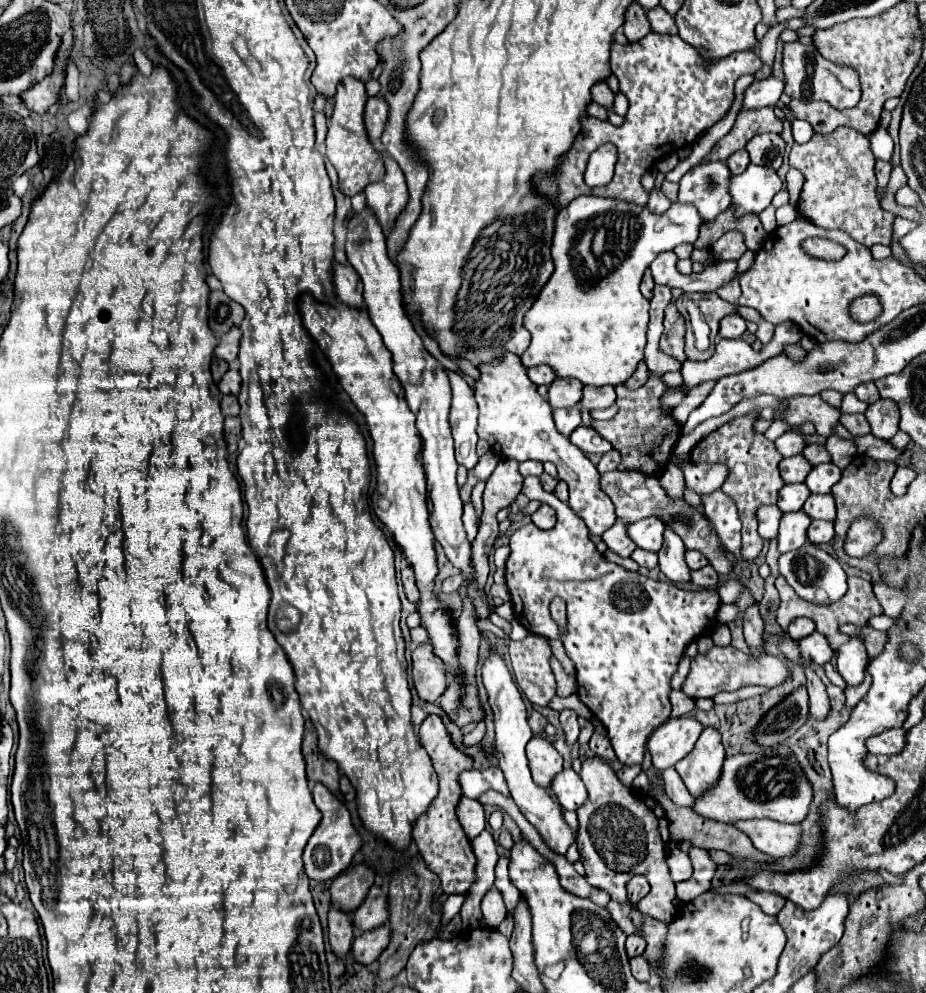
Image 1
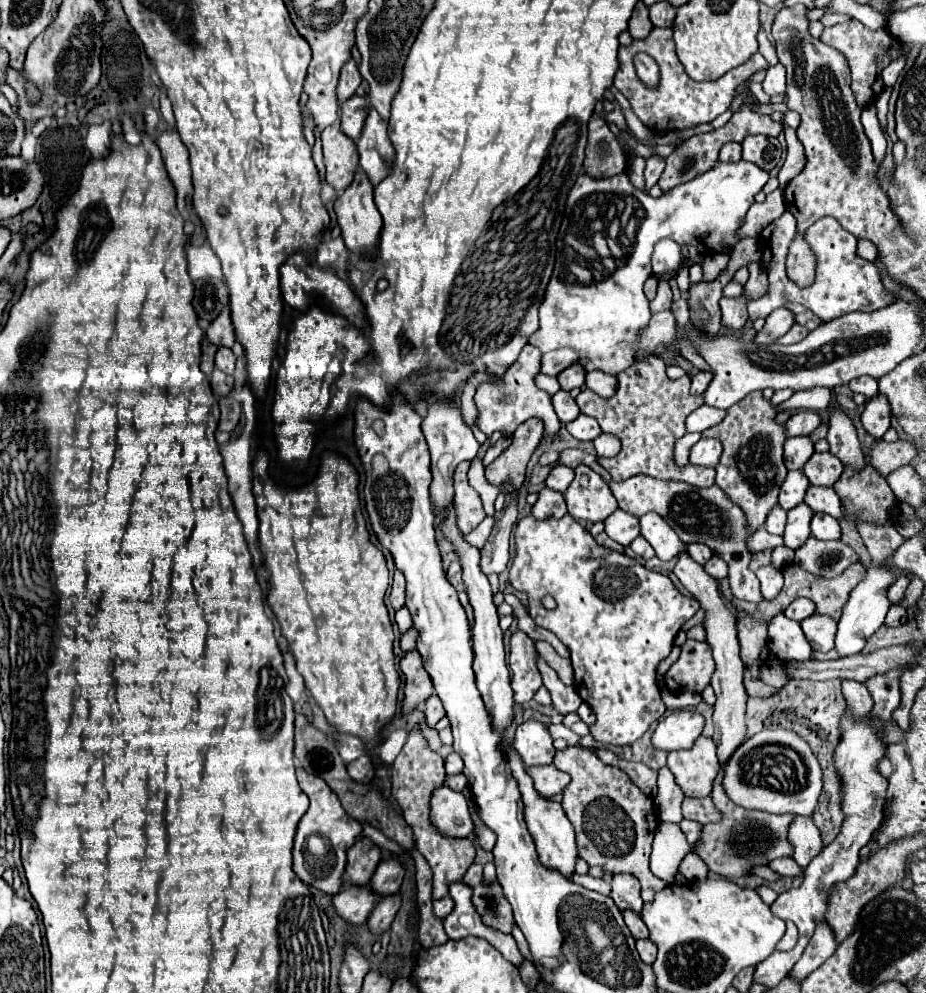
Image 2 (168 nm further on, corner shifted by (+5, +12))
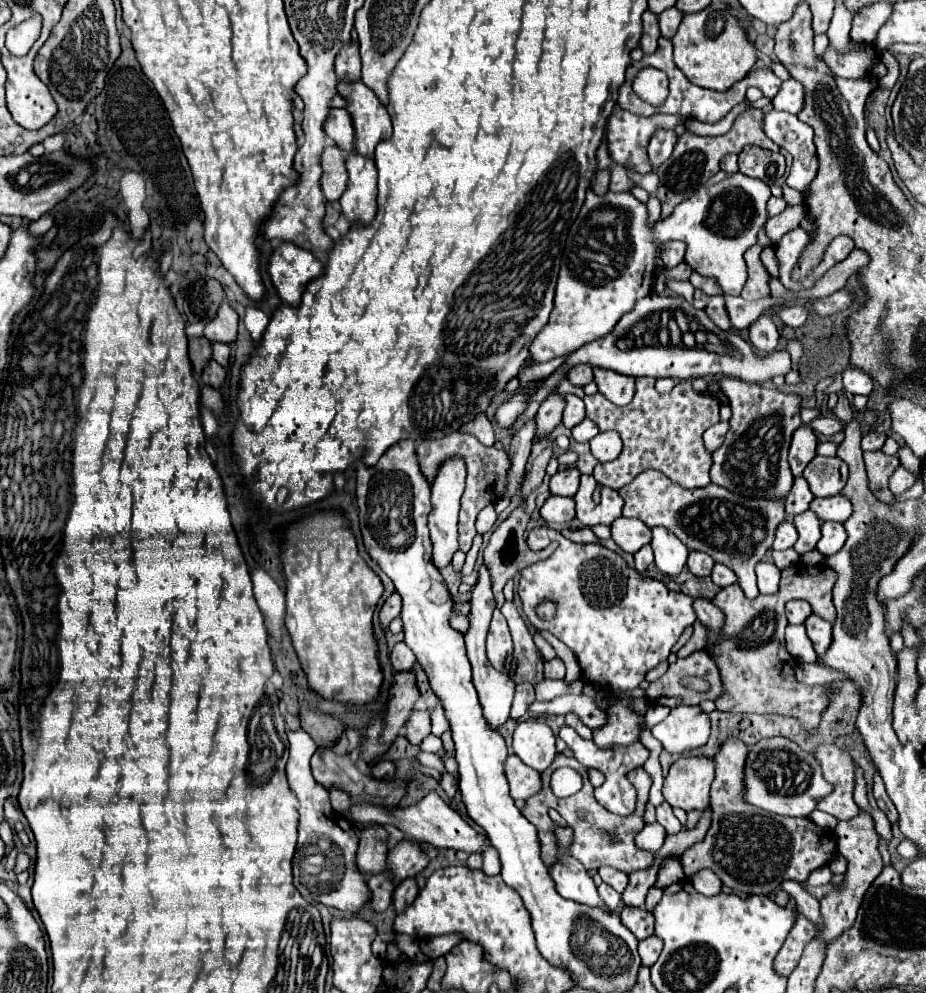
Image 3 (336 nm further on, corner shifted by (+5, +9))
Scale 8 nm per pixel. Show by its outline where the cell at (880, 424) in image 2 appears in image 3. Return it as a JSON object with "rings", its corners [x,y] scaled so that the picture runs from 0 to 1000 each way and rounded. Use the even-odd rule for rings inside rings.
{"rings":[[[941,434],[941,436],[936,436],[936,438],[932,440],[932,444],[930,444],[930,452],[932,452],[932,454],[947,454],[947,452],[954,450],[956,442],[958,442],[956,436]]]}

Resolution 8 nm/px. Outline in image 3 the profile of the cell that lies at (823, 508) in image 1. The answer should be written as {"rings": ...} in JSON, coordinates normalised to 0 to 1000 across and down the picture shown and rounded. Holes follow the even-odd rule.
{"rings":[[[902,498],[902,501],[880,501],[874,511],[887,525],[904,525],[913,527],[921,515],[919,505],[913,498]]]}

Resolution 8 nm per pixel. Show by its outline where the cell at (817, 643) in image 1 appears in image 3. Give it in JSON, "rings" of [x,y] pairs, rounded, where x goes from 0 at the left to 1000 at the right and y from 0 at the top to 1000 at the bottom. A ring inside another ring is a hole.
{"rings":[[[876,619],[876,621],[869,625],[869,631],[871,631],[874,644],[878,646],[880,658],[882,658],[882,660],[889,660],[889,656],[893,656],[893,652],[897,650],[900,629],[893,627],[891,623],[882,621],[882,619]]]}

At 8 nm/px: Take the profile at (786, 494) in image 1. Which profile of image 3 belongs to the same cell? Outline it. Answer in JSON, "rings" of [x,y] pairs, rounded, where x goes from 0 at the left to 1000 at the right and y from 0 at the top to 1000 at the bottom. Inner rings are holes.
{"rings":[[[859,480],[856,490],[852,494],[852,498],[848,501],[848,517],[850,523],[854,525],[859,519],[867,517],[874,513],[874,507],[878,505],[880,498],[876,498],[876,492],[871,490],[871,484],[867,480]]]}

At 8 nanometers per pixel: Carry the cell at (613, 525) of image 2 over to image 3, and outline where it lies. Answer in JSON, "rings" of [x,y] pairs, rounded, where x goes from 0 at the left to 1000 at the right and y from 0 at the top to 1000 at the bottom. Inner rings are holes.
{"rings":[[[671,521],[660,527],[660,541],[675,557],[686,557],[703,545],[703,533],[690,523]]]}

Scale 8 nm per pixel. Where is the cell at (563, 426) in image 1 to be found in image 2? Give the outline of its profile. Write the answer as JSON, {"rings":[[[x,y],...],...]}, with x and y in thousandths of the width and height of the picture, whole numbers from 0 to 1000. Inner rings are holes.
{"rings":[[[604,393],[604,395],[597,399],[597,409],[599,409],[599,415],[602,415],[602,419],[604,419],[604,423],[606,423],[608,427],[621,423],[621,421],[627,417],[621,401],[619,401],[614,395],[610,395],[610,393]]]}

